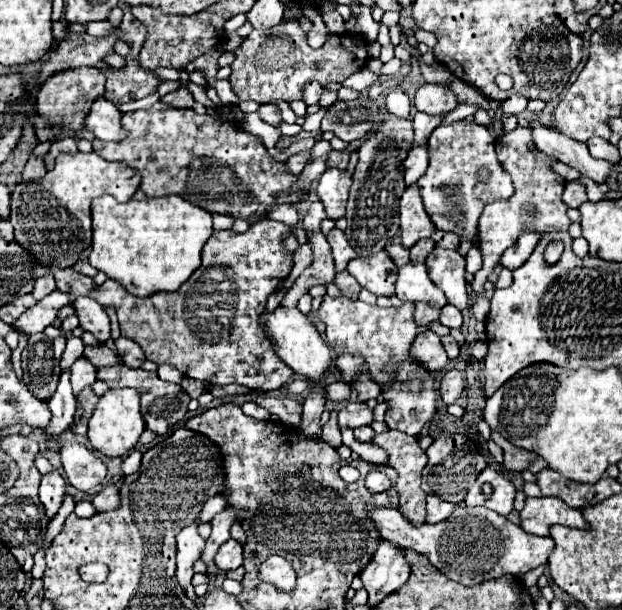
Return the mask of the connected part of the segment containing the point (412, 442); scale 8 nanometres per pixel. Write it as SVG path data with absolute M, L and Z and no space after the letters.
M394 429L382 433L382 435L374 435L372 439L374 445L382 447L388 455L388 465L396 469L398 473L398 481L394 483L394 489L398 491L398 499L400 499L400 505L398 505L398 511L412 523L412 525L422 525L426 523L426 493L422 491L420 487L420 473L428 461L426 453L420 449L418 445L418 439L416 437L410 437L406 433L398 433Z

